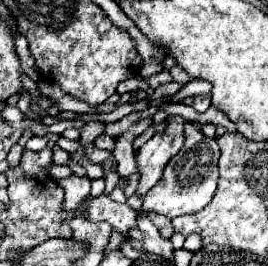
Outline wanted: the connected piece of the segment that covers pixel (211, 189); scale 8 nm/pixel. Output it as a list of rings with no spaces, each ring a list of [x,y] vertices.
[[[185,123],[185,145],[175,157],[171,157],[171,161],[163,171],[163,177],[143,197],[143,209],[165,215],[169,219],[201,211],[217,191],[219,181],[217,161],[219,161],[217,141],[201,133],[193,123]]]

